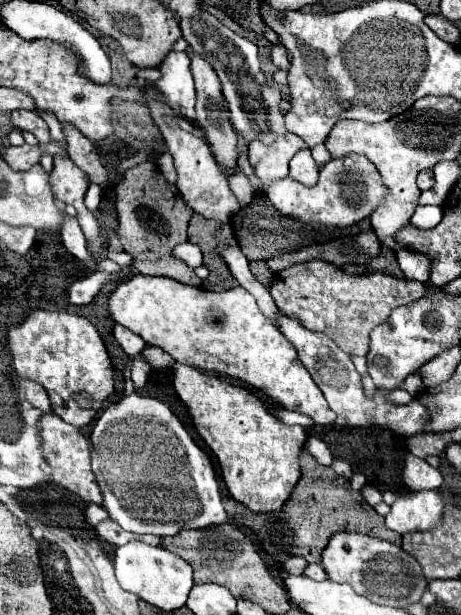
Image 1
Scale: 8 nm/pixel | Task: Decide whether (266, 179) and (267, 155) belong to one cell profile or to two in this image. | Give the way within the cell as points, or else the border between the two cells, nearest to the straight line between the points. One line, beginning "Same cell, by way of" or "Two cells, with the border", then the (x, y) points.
Same cell, by way of (263, 167)

